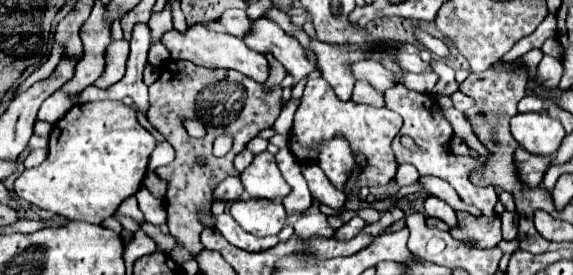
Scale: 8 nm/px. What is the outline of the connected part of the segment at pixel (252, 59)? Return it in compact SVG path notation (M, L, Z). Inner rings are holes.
M193 25L187 29L187 33L179 33L179 31L171 29L169 33L165 33L161 43L171 51L171 59L185 59L195 65L209 67L209 69L235 69L235 71L251 77L257 83L263 83L269 77L269 61L265 55L253 53L245 45L243 39L229 35L229 33L211 31L205 25Z

